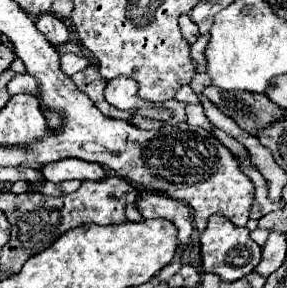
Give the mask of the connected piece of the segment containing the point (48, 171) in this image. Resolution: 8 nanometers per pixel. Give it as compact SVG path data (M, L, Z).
M62 159L56 163L48 163L42 167L42 173L50 183L62 183L66 179L98 181L106 177L106 171L102 165L88 163L82 159Z

